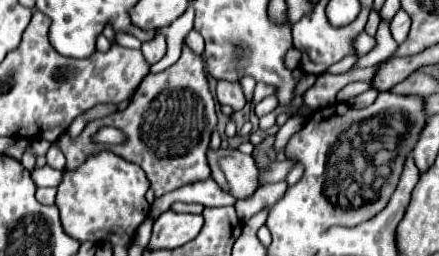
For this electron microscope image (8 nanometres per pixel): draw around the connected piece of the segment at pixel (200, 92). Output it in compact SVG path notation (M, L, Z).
M182 47L182 55L172 67L160 73L150 73L150 77L142 81L124 111L90 121L76 141L60 137L58 145L66 155L66 169L78 169L88 157L100 153L100 149L94 149L100 145L92 143L92 135L106 125L118 127L126 133L128 141L124 145L116 145L116 155L144 169L156 197L186 183L208 179L210 167L206 163L206 147L212 131L216 129L216 107L208 89L202 57Z

